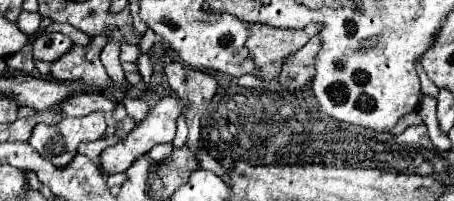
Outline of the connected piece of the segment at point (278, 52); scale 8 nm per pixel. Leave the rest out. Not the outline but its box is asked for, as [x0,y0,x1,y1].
[246,25,322,79]

